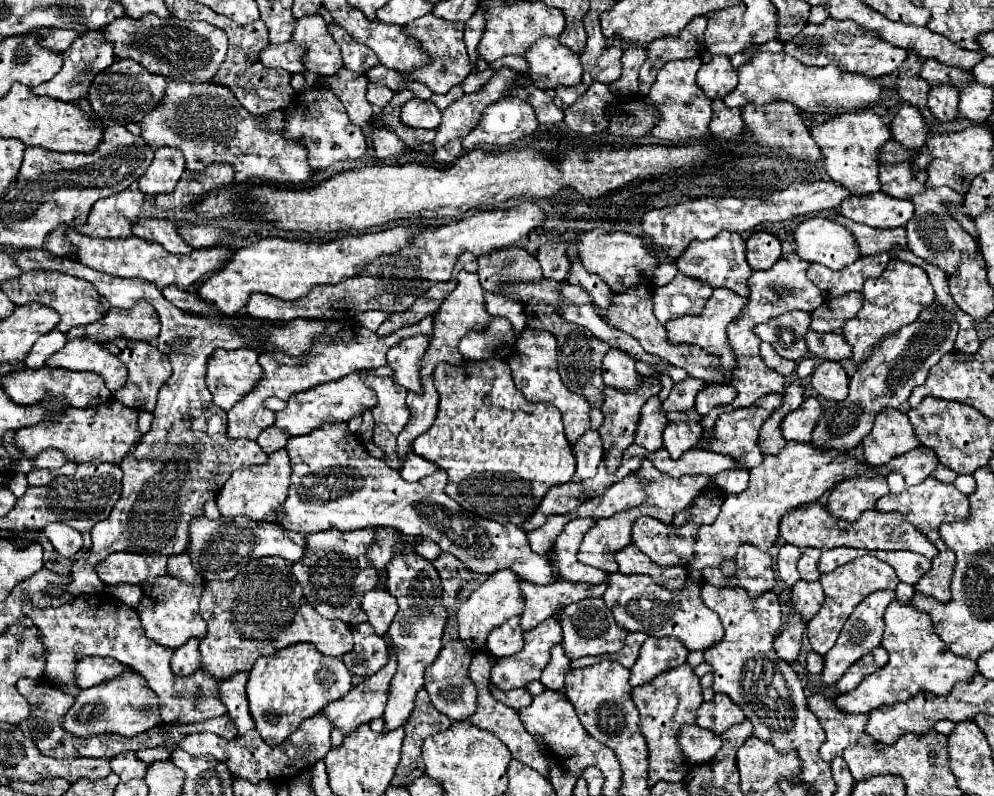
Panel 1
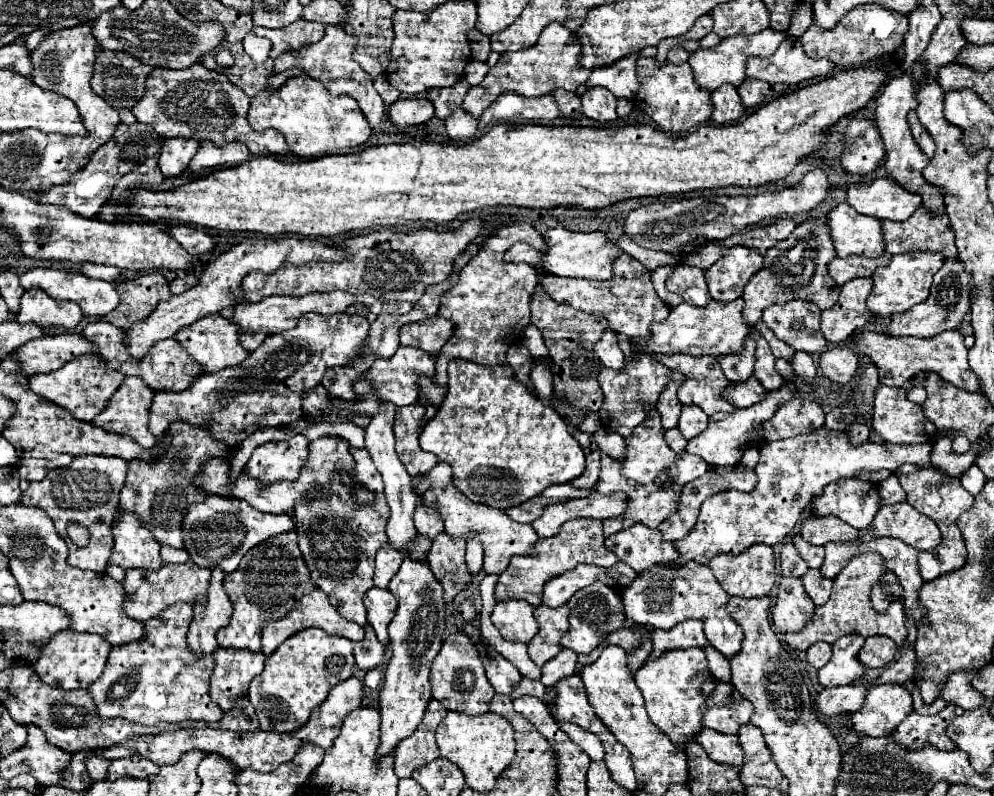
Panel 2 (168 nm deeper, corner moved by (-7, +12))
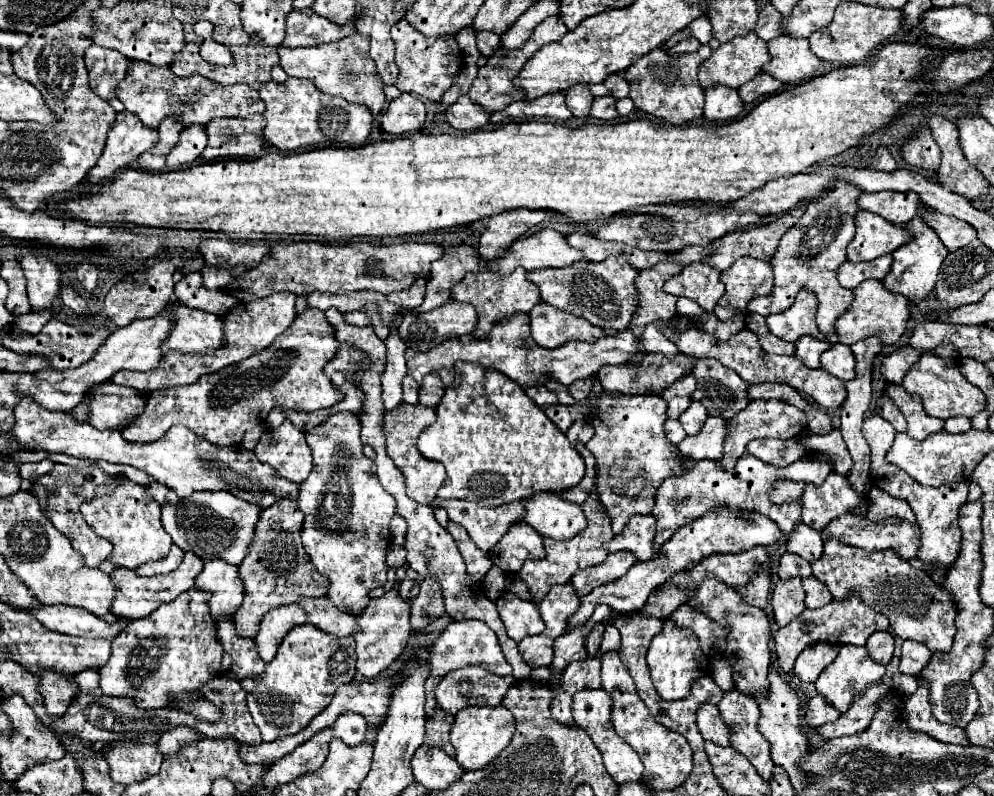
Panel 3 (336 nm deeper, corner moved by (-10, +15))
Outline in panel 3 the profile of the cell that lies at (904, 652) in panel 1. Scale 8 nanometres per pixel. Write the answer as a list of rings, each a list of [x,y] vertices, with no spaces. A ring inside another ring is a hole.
[[[812,697],[808,703],[806,703],[806,713],[804,713],[804,725],[808,727],[820,727],[820,725],[826,725],[826,723],[832,723],[840,717],[840,713],[828,705],[822,697]]]

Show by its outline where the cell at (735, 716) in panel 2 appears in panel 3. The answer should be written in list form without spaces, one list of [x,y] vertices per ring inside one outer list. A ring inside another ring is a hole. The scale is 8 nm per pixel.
[[[704,703],[696,711],[696,725],[704,737],[704,741],[712,741],[714,745],[726,747],[730,743],[730,727],[722,721],[716,705]]]

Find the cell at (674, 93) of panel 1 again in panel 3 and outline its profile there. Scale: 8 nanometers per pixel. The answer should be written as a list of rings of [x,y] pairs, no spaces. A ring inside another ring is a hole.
[[[700,45],[698,51],[686,53],[686,55],[670,55],[664,47],[658,47],[648,55],[640,57],[632,67],[624,71],[624,79],[630,85],[628,97],[634,101],[634,107],[654,117],[666,119],[672,125],[684,125],[688,121],[702,117],[704,89],[698,85],[696,73],[700,63],[708,55],[710,55],[710,49],[706,45]]]

